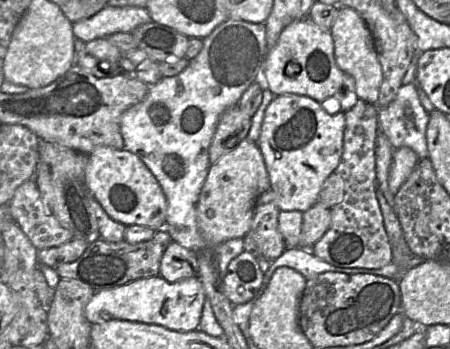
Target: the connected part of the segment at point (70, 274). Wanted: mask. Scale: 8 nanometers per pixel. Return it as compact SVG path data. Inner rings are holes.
M157 230L151 239L135 244L125 240L108 242L99 239L90 243L78 259L57 266L55 271L62 279L81 281L94 292L111 289L140 278L160 276L162 256L172 241L170 234L164 230Z

